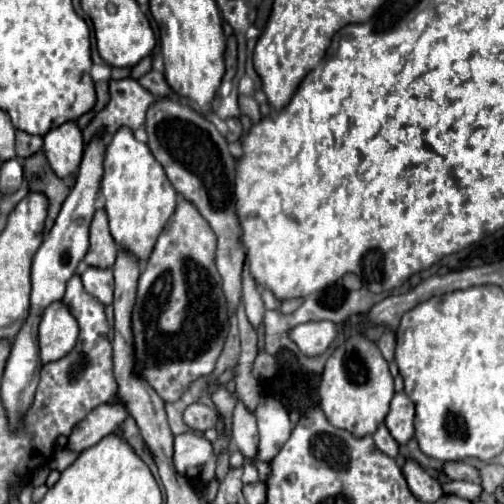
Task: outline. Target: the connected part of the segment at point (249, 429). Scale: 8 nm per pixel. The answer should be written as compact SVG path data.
M240 402L236 404L232 417L232 438L236 448L244 454L244 458L256 462L258 460L258 430L256 418Z

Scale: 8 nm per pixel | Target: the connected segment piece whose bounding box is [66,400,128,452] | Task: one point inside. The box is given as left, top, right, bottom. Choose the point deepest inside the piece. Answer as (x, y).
(103, 420)

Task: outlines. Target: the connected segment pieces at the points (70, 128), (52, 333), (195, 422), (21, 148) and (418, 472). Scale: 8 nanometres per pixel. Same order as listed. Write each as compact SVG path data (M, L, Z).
M64 122L56 128L52 128L44 136L44 154L48 156L52 170L60 178L74 174L78 170L82 154L84 154L84 140L82 140L82 132L80 132L78 124Z
M52 302L40 322L40 358L44 364L60 360L78 340L78 322L74 320L72 312L62 302Z
M190 404L184 412L184 422L196 430L196 432L206 432L210 428L216 428L216 422L218 422L218 414L216 410L212 410L210 406L206 404Z
M22 130L16 132L16 154L20 158L28 158L40 150L42 150L42 138L40 136L30 136Z
M406 460L402 472L404 472L404 478L408 482L410 492L418 500L422 500L422 502L436 502L444 494L440 482L434 480L432 476L428 476L428 472L418 462Z

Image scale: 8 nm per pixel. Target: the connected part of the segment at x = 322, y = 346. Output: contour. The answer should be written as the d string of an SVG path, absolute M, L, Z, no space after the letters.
M308 322L308 324L296 326L290 336L304 354L318 356L326 352L336 332L338 332L338 326L332 322Z

